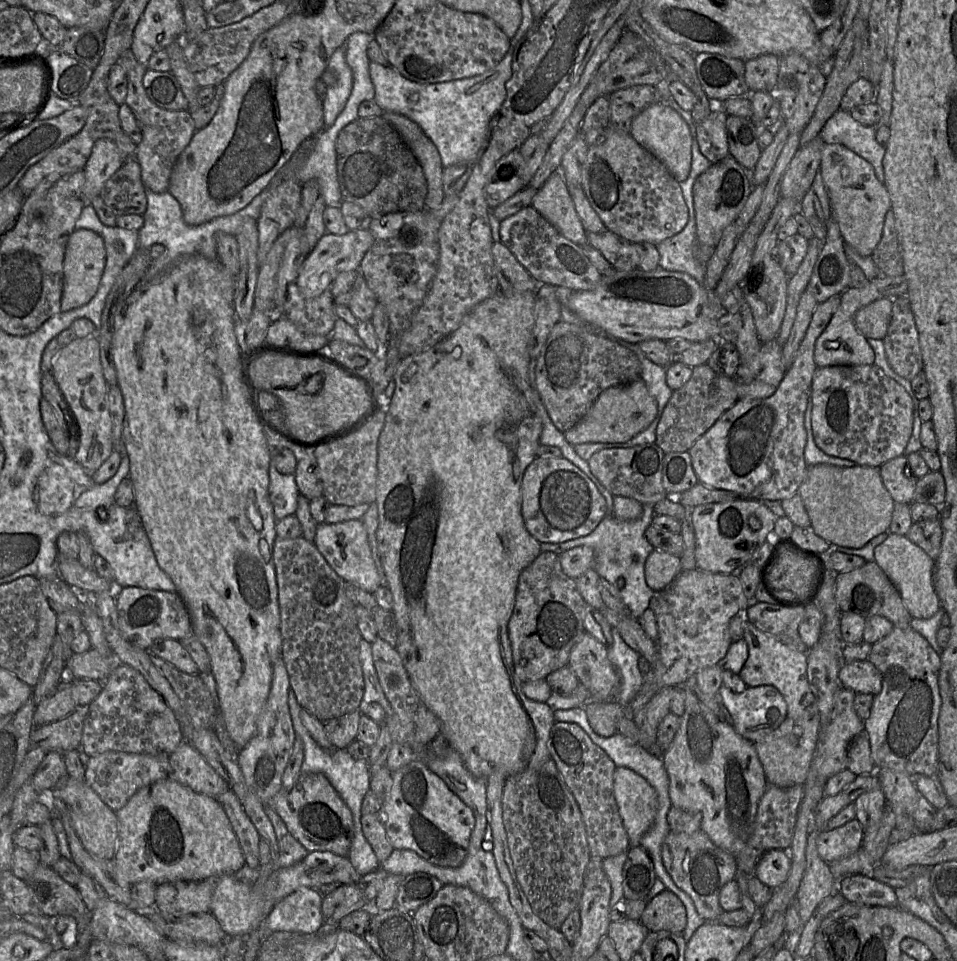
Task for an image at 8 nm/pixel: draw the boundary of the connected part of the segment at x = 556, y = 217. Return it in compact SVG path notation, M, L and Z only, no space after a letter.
M560 170L550 175L534 196L531 205L565 238L578 245L587 244L587 232Z

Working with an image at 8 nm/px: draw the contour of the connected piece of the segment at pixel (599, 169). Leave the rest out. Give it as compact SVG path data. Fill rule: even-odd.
M611 124L605 129L604 142L589 147L587 151L582 174L582 188L606 228L634 244L650 242L658 245L663 240L681 232L689 219L688 207L679 182L659 159L632 137L630 132Z

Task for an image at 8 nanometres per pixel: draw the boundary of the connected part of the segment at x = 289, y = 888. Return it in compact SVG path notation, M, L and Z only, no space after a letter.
M311 851L302 861L289 867L279 867L258 887L238 880L233 874L219 877L212 895L210 912L216 917L227 937L245 936L246 938L262 927L276 904L299 888L318 889L321 886L356 885L359 878L360 875L348 857L328 851Z

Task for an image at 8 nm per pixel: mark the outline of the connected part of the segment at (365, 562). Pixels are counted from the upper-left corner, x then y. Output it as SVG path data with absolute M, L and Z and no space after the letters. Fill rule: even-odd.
M362 519L339 523L323 522L317 527L314 543L325 560L346 583L354 584L370 593L374 593L381 586L381 579L368 541L368 533Z

